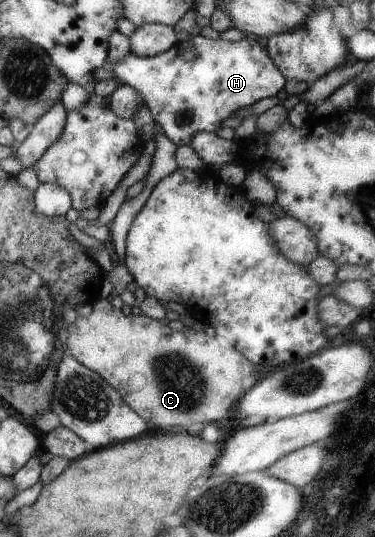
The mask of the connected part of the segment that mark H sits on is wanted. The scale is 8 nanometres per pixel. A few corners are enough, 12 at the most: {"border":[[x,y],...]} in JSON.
{"border":[[199,34],[111,69],[177,147],[287,83],[263,40]]}

